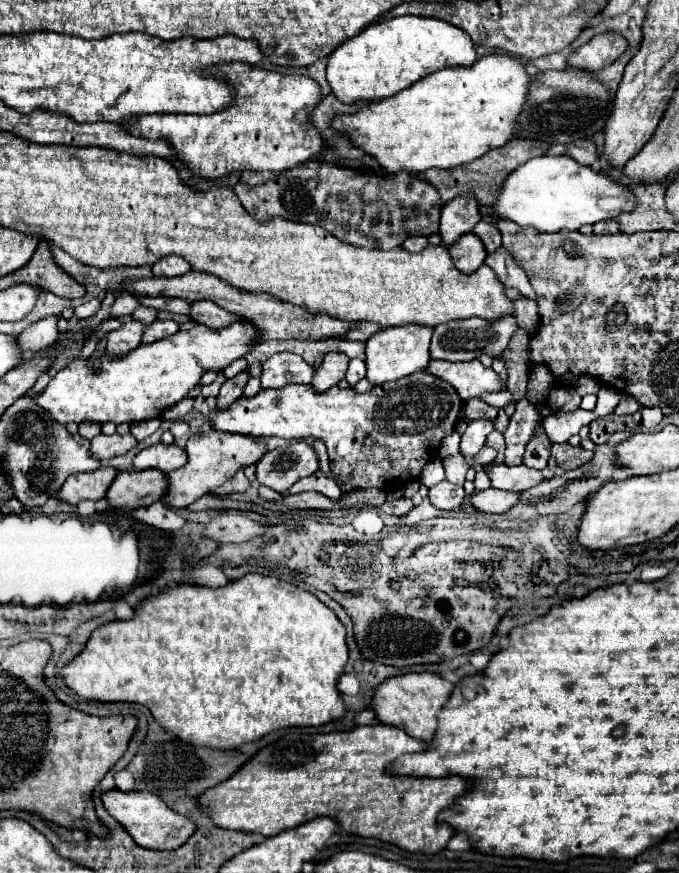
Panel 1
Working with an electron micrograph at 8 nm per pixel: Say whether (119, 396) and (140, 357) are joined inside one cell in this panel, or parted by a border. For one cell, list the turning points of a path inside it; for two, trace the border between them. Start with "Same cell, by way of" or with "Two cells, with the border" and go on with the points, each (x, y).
Same cell, by way of (132, 377)

